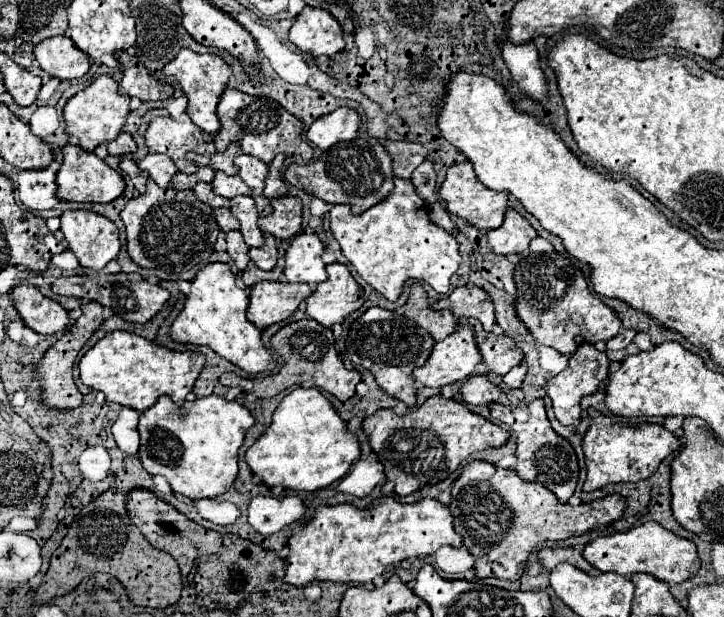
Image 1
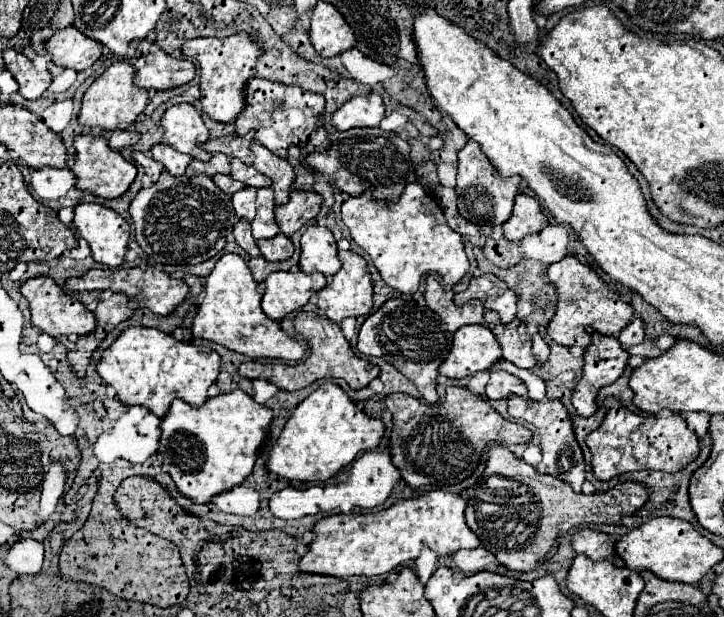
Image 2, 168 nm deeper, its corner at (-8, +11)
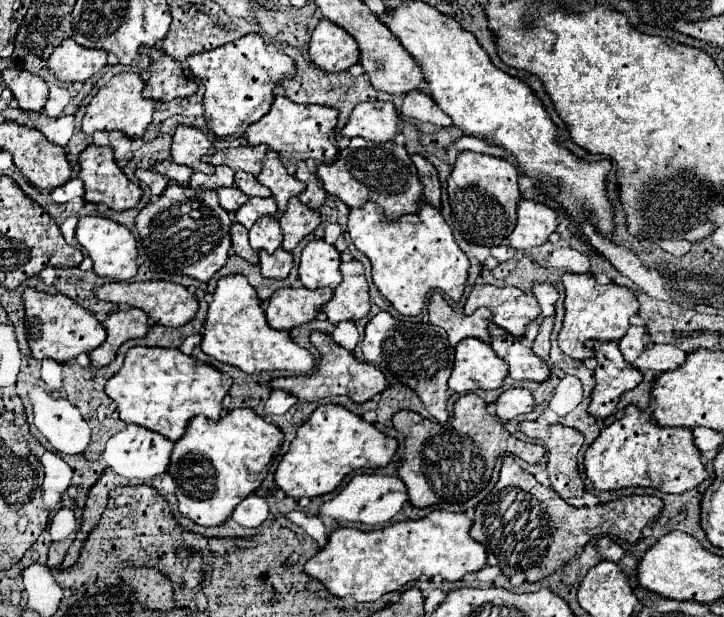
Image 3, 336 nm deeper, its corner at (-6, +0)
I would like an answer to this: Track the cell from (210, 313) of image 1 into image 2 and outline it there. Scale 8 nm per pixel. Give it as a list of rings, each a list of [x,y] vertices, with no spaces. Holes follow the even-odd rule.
[[[225,254],[217,260],[213,272],[209,276],[205,276],[205,298],[203,302],[197,306],[197,314],[193,318],[193,336],[197,338],[207,338],[207,340],[213,340],[217,344],[223,344],[225,348],[233,350],[233,352],[239,352],[239,354],[245,354],[249,358],[275,358],[275,360],[287,360],[287,362],[299,362],[301,356],[305,354],[305,348],[289,338],[281,328],[279,328],[279,322],[267,318],[261,310],[261,294],[257,292],[257,282],[253,280],[245,260],[239,256],[239,254]]]

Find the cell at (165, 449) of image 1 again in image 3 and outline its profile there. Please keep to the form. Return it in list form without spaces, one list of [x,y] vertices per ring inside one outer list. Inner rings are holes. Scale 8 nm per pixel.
[[[233,409],[221,421],[195,417],[189,423],[185,435],[175,443],[171,465],[169,465],[169,475],[179,485],[175,495],[179,501],[181,515],[195,521],[197,525],[211,525],[211,527],[223,525],[231,517],[237,503],[241,503],[241,499],[245,499],[247,495],[255,493],[261,487],[263,479],[269,473],[267,465],[273,459],[275,451],[279,449],[281,441],[283,441],[283,433],[279,431],[279,427],[275,427],[273,423],[267,423],[253,409]]]

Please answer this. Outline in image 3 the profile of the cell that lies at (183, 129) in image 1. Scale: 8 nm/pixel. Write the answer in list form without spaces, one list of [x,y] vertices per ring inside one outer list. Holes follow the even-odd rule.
[[[179,125],[175,129],[173,147],[171,147],[171,159],[175,163],[183,163],[193,171],[213,173],[215,167],[201,161],[205,155],[213,155],[213,153],[215,153],[215,147],[203,131],[195,127],[185,127],[185,125]]]

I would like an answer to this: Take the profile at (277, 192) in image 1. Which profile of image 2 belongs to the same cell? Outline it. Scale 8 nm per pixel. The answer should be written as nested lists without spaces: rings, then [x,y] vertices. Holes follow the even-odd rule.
[[[301,164],[295,166],[295,182],[293,182],[293,188],[295,190],[311,190],[311,186],[313,186],[313,174],[307,168],[303,168]]]

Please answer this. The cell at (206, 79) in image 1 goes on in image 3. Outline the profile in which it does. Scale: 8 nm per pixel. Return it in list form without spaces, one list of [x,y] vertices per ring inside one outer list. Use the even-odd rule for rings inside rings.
[[[249,33],[213,51],[191,55],[187,59],[187,65],[193,75],[205,85],[205,121],[209,129],[221,139],[241,137],[251,123],[267,115],[275,99],[273,89],[277,87],[277,83],[295,75],[293,59],[273,43],[265,43],[259,33]]]

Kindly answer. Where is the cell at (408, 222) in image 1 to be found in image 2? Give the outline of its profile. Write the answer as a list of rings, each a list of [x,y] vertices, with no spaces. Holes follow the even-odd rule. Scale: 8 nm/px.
[[[419,182],[405,186],[399,202],[387,204],[371,198],[369,192],[349,198],[341,206],[341,216],[351,238],[371,256],[381,278],[401,294],[413,294],[425,274],[439,274],[445,284],[457,284],[469,270],[461,234],[451,230],[443,208]]]

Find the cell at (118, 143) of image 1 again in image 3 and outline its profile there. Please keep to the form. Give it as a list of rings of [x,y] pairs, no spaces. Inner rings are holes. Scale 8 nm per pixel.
[[[111,131],[109,133],[109,145],[115,151],[115,159],[119,163],[125,163],[133,157],[133,141],[129,137],[125,137],[121,131]]]

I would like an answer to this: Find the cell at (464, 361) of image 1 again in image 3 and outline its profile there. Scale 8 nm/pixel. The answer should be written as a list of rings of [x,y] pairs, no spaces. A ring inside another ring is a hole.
[[[463,339],[455,347],[455,367],[449,377],[449,389],[463,395],[467,391],[477,391],[477,389],[499,389],[503,385],[503,379],[509,375],[503,359],[495,355],[491,345],[477,341],[477,339]]]

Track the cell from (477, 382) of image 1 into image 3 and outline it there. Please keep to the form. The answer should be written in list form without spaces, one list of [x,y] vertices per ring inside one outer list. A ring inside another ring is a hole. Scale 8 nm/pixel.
[[[509,389],[501,393],[501,397],[495,401],[497,407],[497,417],[503,421],[511,421],[517,415],[531,413],[535,409],[535,401],[531,391],[527,389]]]

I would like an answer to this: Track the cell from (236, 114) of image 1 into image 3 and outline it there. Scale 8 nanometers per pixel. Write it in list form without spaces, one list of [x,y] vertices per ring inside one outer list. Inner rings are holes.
[[[275,97],[271,111],[261,117],[257,123],[253,123],[247,129],[247,141],[249,145],[267,145],[269,149],[277,151],[281,155],[281,161],[293,175],[299,161],[315,159],[321,163],[333,163],[337,157],[337,117],[339,111],[331,107],[321,105],[297,105],[285,97]]]

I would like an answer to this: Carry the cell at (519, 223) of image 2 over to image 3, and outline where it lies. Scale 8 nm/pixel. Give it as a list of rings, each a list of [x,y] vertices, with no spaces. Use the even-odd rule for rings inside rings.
[[[519,201],[517,209],[517,227],[509,235],[511,247],[517,251],[529,251],[537,245],[547,243],[549,235],[557,229],[559,215],[551,207],[537,201]]]

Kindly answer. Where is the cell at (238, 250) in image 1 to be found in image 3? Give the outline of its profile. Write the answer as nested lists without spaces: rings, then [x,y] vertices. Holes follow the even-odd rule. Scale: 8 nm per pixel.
[[[233,223],[231,229],[229,229],[229,235],[231,235],[231,243],[233,243],[233,249],[239,257],[247,259],[249,263],[259,263],[259,253],[255,249],[251,249],[249,245],[249,239],[247,239],[247,229],[239,223]]]

